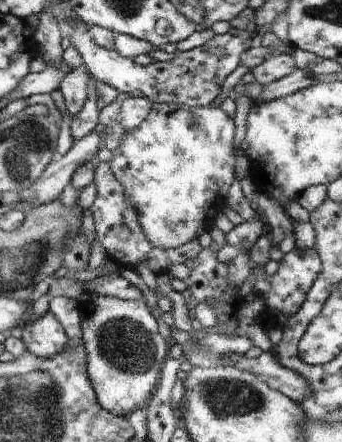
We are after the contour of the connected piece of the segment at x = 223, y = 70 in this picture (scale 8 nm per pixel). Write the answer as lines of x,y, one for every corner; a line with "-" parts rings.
76,16
71,19
71,25
71,46
79,52
88,73
97,82
105,83
119,93
139,91
152,104
175,104
181,107
212,106
217,96
222,93
223,81
239,66
239,57
256,42
256,28
254,24
250,24
248,29
238,35
231,35
229,32
215,35
213,40
207,41
201,47
179,52
172,61
141,66
131,59
121,57
115,50
96,45
88,34
89,27

